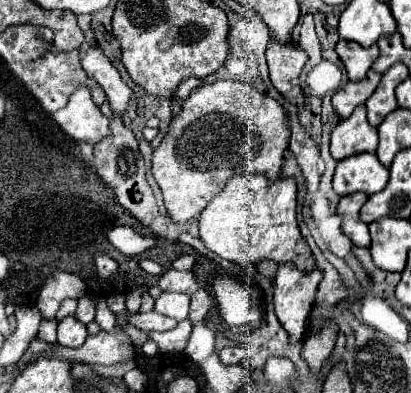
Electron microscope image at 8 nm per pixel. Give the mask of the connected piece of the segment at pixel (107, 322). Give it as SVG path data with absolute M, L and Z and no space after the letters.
M101 300L101 302L97 304L97 316L95 316L95 322L99 322L101 328L107 330L107 332L111 332L111 330L115 328L115 314L109 310L109 306L107 306L105 300Z

